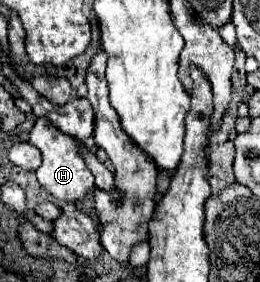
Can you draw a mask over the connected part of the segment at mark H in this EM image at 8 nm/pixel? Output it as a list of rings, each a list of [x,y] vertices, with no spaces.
[[[39,117],[33,125],[33,129],[29,131],[29,143],[35,145],[43,155],[43,165],[35,171],[37,179],[39,179],[41,187],[45,191],[49,191],[53,197],[57,197],[61,201],[79,201],[89,191],[93,191],[95,179],[79,153],[79,143],[73,137],[61,133],[57,127],[47,125],[47,123],[49,123],[49,119]]]

